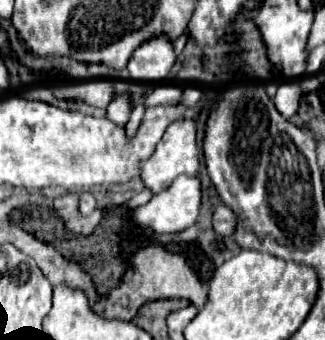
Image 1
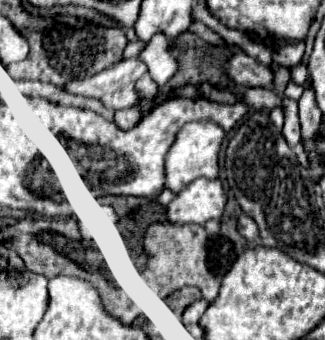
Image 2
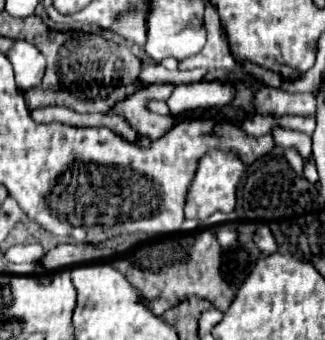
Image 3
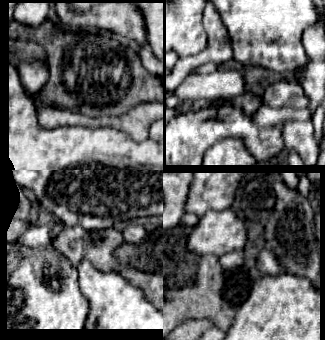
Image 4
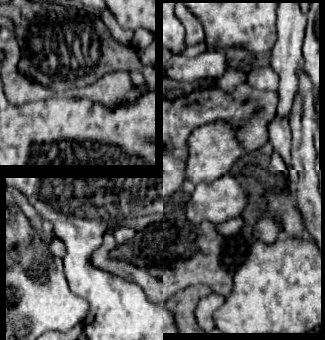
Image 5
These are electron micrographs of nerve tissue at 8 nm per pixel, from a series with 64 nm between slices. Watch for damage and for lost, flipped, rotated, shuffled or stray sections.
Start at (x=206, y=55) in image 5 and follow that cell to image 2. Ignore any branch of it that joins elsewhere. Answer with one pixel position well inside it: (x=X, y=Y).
(x=162, y=66)

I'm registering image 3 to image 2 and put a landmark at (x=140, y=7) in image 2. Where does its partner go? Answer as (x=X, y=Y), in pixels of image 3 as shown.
(x=150, y=35)

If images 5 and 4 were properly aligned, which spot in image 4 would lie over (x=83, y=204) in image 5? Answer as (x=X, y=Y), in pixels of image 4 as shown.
(x=97, y=203)

